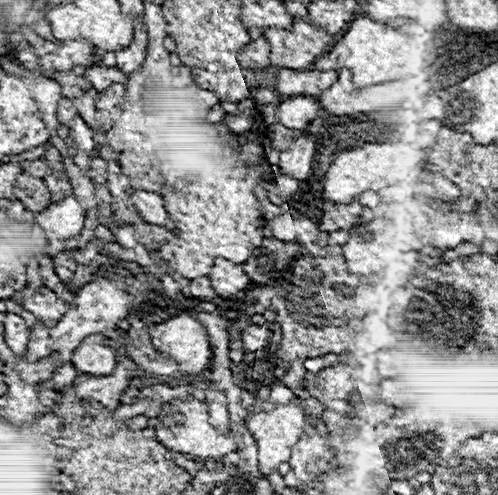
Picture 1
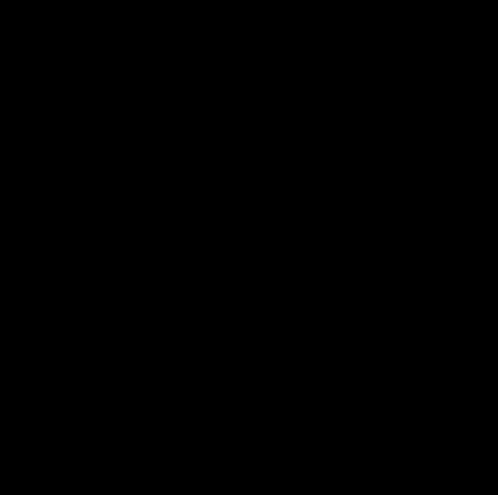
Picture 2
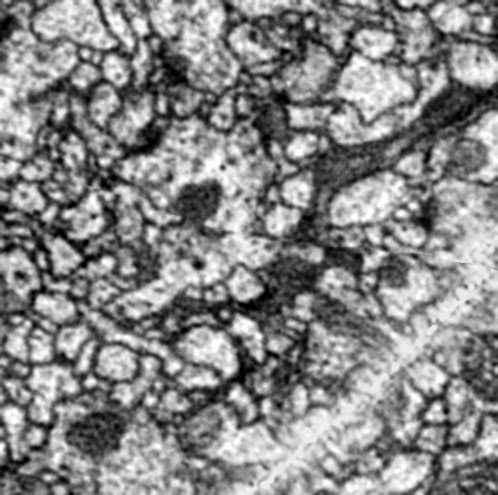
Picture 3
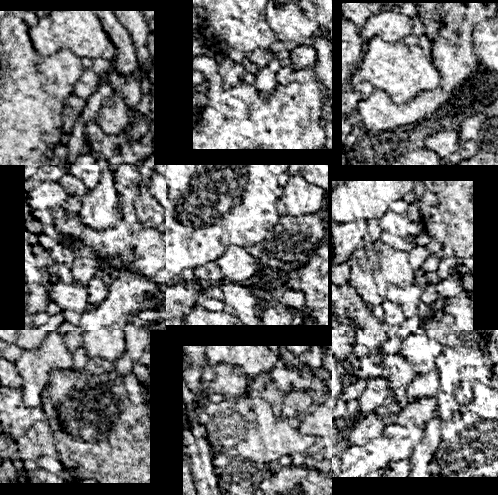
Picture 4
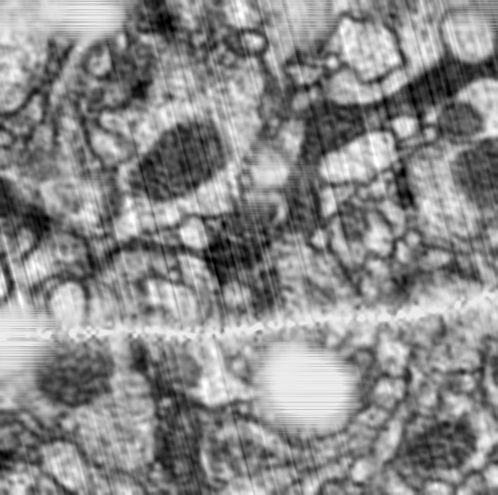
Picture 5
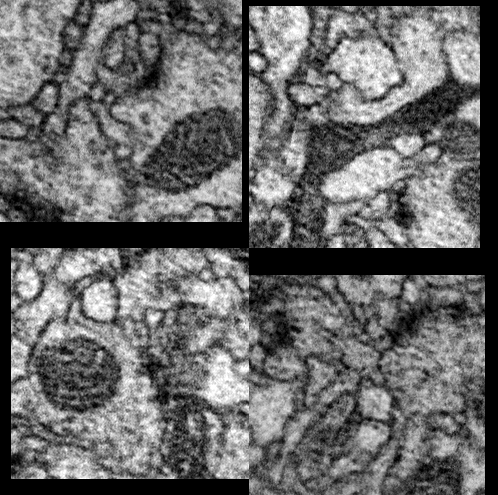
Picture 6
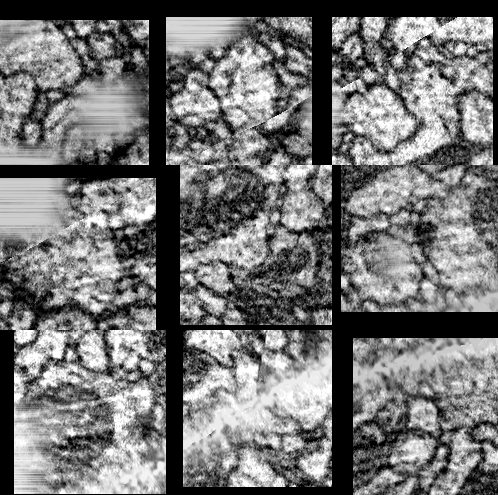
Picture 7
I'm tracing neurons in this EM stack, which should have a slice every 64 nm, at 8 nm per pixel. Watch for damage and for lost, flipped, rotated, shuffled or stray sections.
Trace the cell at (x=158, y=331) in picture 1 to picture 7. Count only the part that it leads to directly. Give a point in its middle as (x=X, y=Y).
(x=220, y=341)

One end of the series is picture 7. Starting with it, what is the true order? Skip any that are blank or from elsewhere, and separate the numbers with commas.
7, 6, 5, 4, 3, 1

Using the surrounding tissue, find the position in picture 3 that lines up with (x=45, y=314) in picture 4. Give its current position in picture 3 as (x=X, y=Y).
(x=19, y=316)

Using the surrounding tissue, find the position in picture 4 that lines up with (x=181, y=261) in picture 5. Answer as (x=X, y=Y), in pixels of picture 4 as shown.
(x=224, y=292)

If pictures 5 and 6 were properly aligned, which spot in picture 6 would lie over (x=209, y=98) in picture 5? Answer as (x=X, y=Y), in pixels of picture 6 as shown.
(x=221, y=88)

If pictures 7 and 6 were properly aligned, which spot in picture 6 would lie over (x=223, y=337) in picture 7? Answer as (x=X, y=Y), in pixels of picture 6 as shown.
(x=226, y=291)

